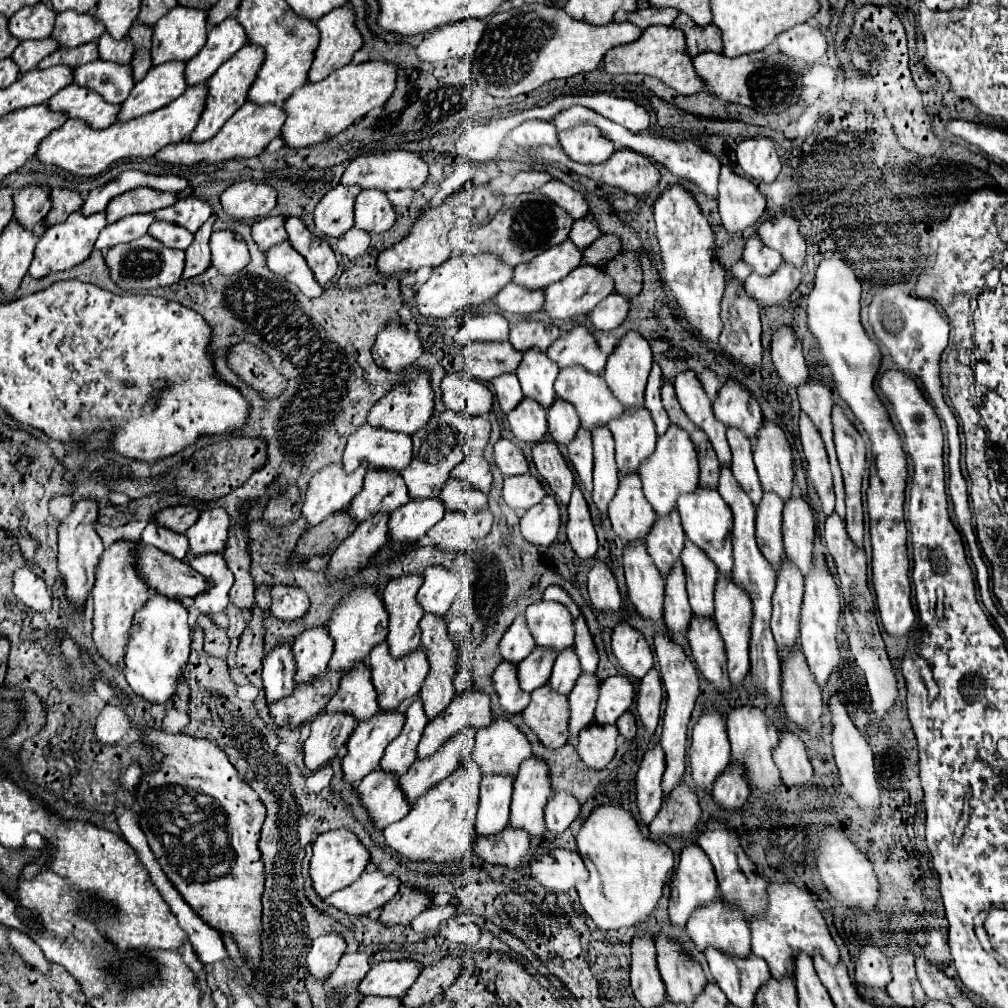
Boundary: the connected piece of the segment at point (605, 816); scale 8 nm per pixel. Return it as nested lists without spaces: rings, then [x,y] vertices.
[[[598,806],[580,828],[576,842],[578,842],[578,852],[590,872],[588,882],[578,886],[578,894],[580,894],[584,912],[592,918],[598,930],[608,932],[608,930],[620,930],[620,928],[632,928],[640,922],[646,922],[654,914],[658,900],[662,898],[662,890],[668,882],[668,874],[674,868],[670,848],[642,834],[632,814],[618,806]]]

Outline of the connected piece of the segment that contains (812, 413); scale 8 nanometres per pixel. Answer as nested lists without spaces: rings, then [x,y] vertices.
[[[808,380],[806,388],[798,388],[798,400],[800,400],[802,412],[814,422],[814,426],[818,428],[818,432],[824,440],[832,476],[834,476],[836,512],[840,518],[844,518],[844,484],[842,484],[842,474],[840,474],[840,466],[836,460],[834,442],[832,442],[832,406],[834,406],[834,402],[832,402],[830,390],[818,380]]]

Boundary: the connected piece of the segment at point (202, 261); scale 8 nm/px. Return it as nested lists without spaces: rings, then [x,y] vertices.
[[[214,216],[194,234],[194,242],[186,250],[186,266],[184,266],[184,272],[182,272],[184,280],[206,272],[206,268],[210,266],[208,240],[210,240],[210,234],[212,234],[212,222],[214,222]]]

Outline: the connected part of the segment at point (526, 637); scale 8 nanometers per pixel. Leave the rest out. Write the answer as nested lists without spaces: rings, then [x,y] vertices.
[[[518,616],[514,624],[506,630],[500,640],[500,654],[504,662],[518,664],[534,650],[534,640],[530,640],[530,630],[526,628],[526,618]]]

